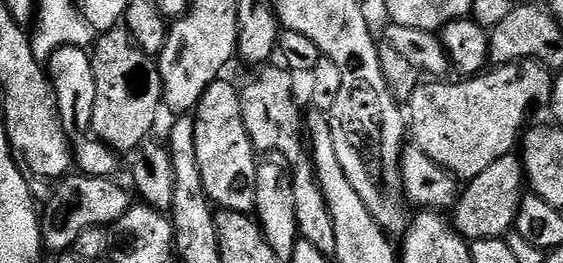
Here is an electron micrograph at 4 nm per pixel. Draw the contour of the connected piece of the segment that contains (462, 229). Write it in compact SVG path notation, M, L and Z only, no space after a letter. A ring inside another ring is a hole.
M512 152L493 160L481 176L470 179L462 187L459 200L453 207L453 228L468 243L503 238L512 233L519 202L525 197L525 175L523 163L518 153ZM524 186L524 190L523 190Z

